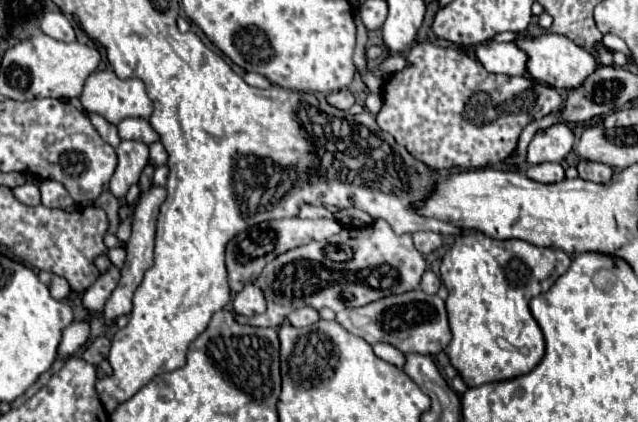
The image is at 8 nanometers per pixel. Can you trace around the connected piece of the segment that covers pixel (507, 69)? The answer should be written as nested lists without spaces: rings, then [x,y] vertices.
[[[483,42],[473,48],[475,58],[485,66],[485,70],[507,76],[523,76],[525,74],[525,54],[513,46],[513,42],[497,44]]]

